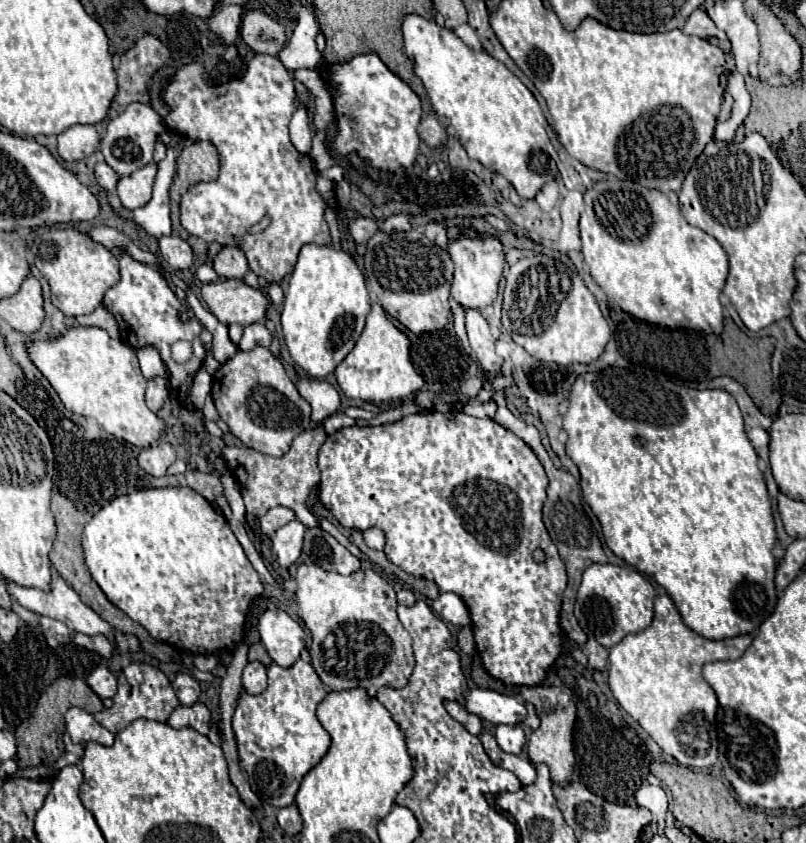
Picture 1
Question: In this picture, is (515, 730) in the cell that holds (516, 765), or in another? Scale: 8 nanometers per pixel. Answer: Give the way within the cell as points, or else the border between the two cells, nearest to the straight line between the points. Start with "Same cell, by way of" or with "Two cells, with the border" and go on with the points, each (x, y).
Two cells, with the border (493, 731), (497, 743), (503, 751), (506, 751), (507, 753), (512, 753), (513, 755), (523, 756)

